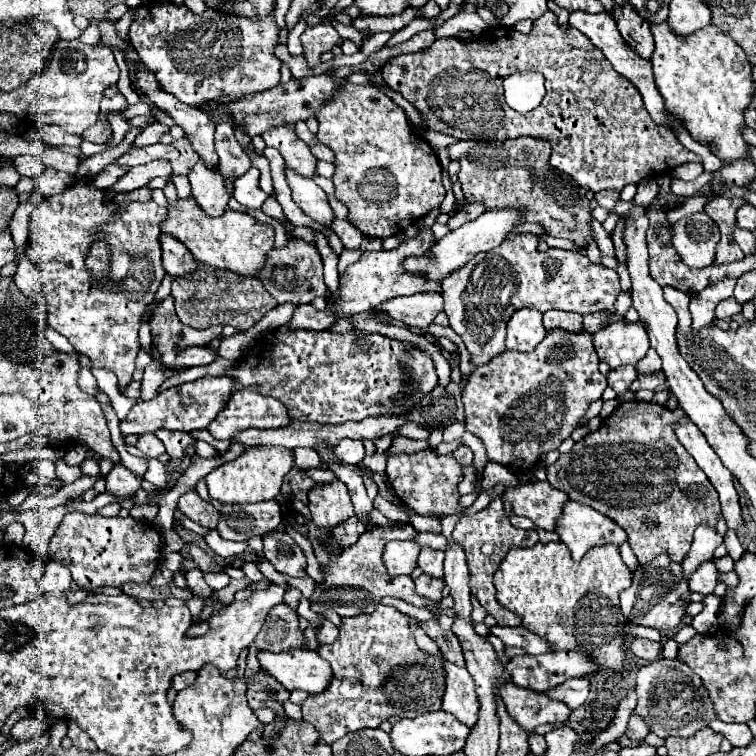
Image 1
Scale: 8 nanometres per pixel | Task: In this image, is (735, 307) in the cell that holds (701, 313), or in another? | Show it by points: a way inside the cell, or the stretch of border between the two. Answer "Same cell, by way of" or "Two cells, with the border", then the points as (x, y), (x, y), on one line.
Two cells, with the border (715, 317), (714, 311), (716, 305), (718, 305), (719, 302), (726, 300), (729, 297), (732, 297), (733, 295)

